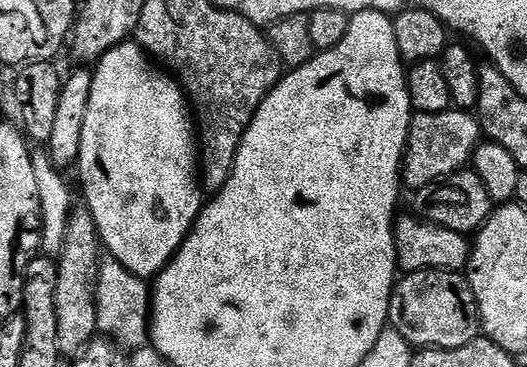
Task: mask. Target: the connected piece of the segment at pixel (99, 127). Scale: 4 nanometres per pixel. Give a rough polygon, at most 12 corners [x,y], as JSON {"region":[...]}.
{"region":[[136,42],[92,72],[75,160],[149,281],[203,206],[195,119]]}

